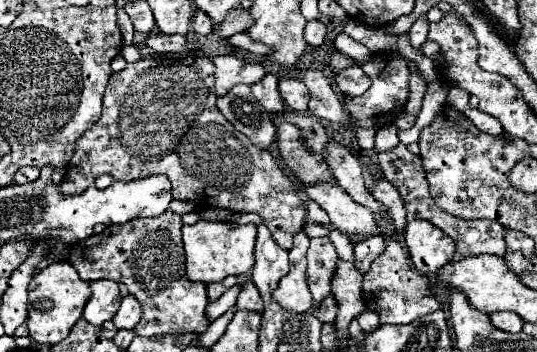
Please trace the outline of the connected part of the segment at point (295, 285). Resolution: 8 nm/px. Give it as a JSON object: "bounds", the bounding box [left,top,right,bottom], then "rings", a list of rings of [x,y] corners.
{"bounds":[274,232,314,312],"rings":[[[300,232],[294,238],[294,248],[290,250],[290,272],[282,278],[278,284],[278,290],[274,292],[274,298],[278,298],[278,304],[286,310],[308,312],[314,304],[312,294],[306,284],[306,250],[308,250],[310,238]]]}

